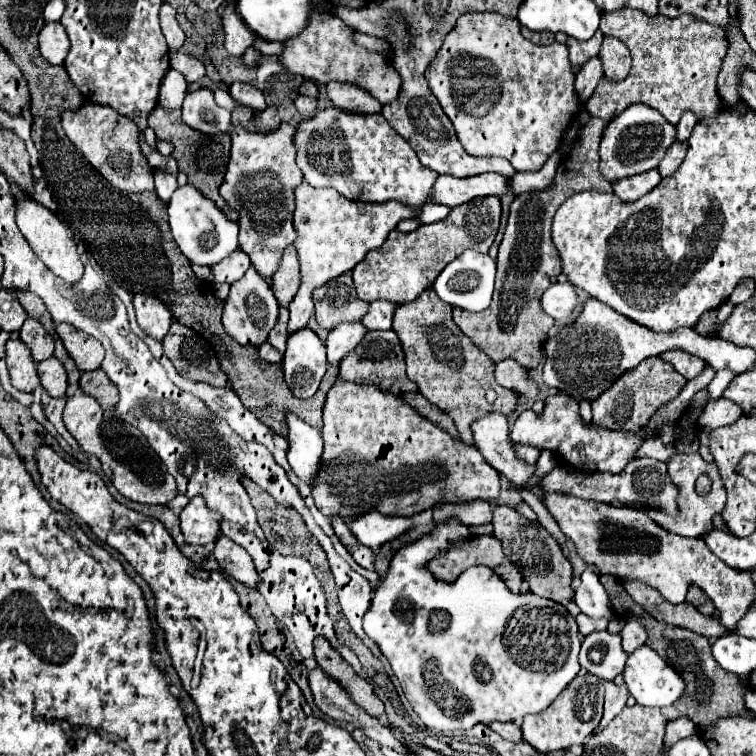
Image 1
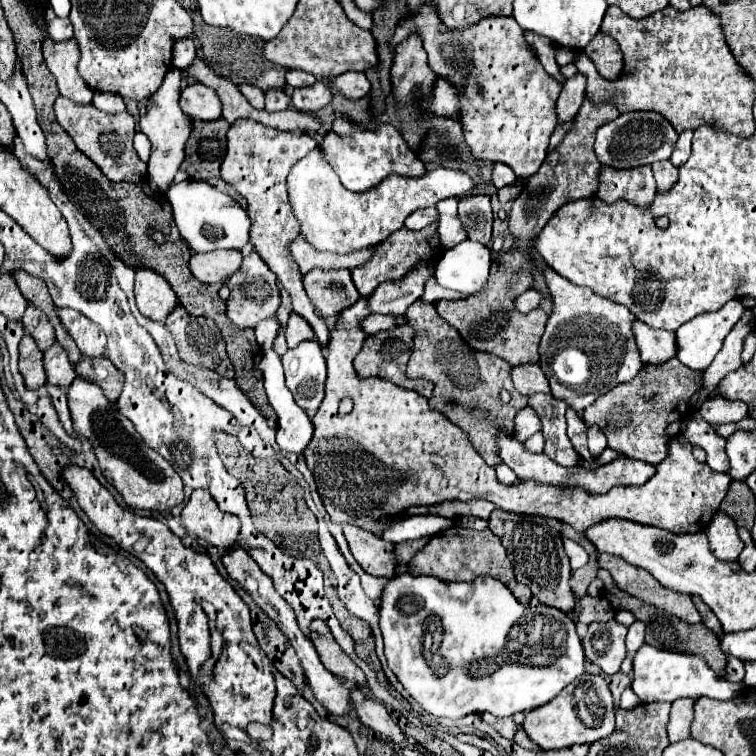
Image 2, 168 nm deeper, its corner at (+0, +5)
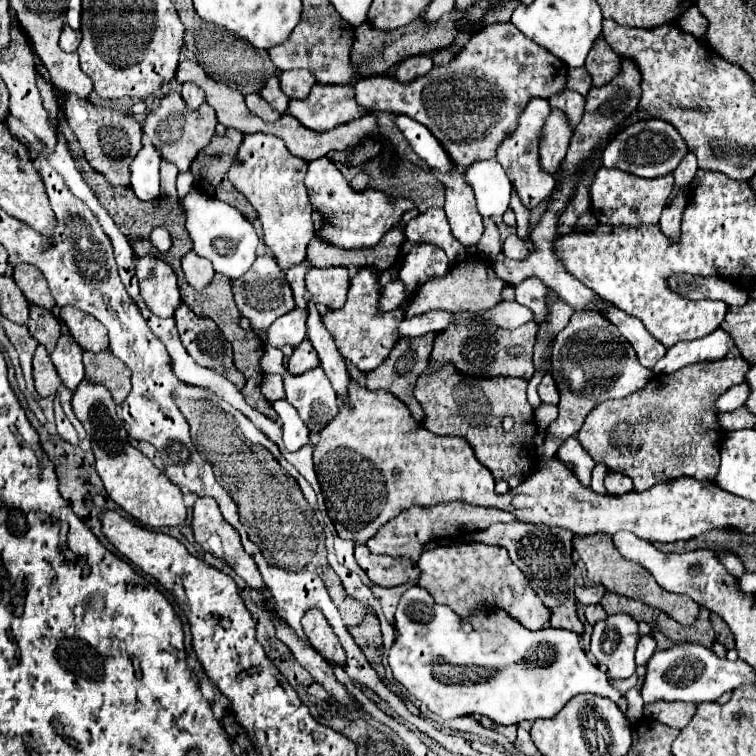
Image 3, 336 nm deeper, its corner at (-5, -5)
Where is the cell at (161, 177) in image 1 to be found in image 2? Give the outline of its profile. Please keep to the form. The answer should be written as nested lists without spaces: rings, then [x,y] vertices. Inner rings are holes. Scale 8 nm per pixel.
[[[172,68],[162,86],[156,90],[156,94],[152,94],[152,98],[148,100],[148,112],[144,118],[140,118],[140,128],[142,132],[150,138],[152,142],[152,154],[148,160],[148,182],[152,186],[152,190],[162,190],[166,192],[184,160],[184,144],[190,136],[192,130],[192,122],[190,118],[180,110],[179,97],[181,95],[182,72],[177,68]]]

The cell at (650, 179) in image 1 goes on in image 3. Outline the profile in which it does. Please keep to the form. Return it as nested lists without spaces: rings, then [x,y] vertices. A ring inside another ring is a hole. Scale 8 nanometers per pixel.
[[[597,168],[595,178],[589,186],[591,194],[591,214],[601,222],[609,226],[643,226],[643,224],[657,224],[661,210],[667,204],[667,198],[673,190],[673,176],[653,178],[645,180],[627,172],[621,172],[619,168]]]

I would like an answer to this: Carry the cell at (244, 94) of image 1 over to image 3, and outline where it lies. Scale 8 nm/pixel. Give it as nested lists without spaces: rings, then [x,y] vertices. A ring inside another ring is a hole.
[[[249,94],[249,96],[245,96],[245,102],[247,102],[247,108],[249,108],[255,116],[259,116],[261,120],[265,120],[265,122],[275,122],[275,120],[281,118],[281,114],[279,114],[277,110],[273,110],[259,94]]]

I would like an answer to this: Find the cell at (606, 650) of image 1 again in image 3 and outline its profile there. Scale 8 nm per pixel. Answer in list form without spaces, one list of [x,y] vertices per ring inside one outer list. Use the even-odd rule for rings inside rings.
[[[611,614],[593,626],[591,654],[605,666],[609,678],[635,674],[635,646],[639,642],[637,622],[629,614]]]

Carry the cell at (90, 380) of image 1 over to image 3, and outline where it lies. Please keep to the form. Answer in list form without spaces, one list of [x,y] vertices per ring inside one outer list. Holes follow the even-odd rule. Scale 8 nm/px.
[[[109,350],[101,354],[83,352],[83,364],[85,364],[85,378],[89,382],[107,386],[117,404],[121,404],[127,398],[127,394],[131,392],[131,372]]]

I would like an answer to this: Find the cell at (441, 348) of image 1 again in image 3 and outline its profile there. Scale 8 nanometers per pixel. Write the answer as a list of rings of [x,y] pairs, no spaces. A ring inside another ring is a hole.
[[[445,366],[441,372],[429,372],[417,380],[415,398],[423,406],[423,426],[437,436],[461,436],[465,438],[475,458],[491,470],[495,480],[505,480],[509,488],[519,486],[537,470],[537,446],[533,442],[537,424],[533,408],[527,400],[527,382],[521,378],[467,378],[453,366]],[[513,416],[515,426],[505,432],[503,418]]]

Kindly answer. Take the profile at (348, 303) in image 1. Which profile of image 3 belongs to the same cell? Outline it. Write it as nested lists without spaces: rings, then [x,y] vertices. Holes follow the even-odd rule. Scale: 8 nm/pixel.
[[[311,268],[305,276],[311,300],[331,310],[345,306],[349,290],[349,272],[345,268]]]

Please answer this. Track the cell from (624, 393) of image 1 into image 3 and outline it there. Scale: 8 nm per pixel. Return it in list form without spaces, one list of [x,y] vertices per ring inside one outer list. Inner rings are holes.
[[[733,346],[725,360],[713,364],[693,364],[665,376],[655,376],[643,390],[633,392],[627,398],[607,400],[595,406],[577,432],[577,440],[597,464],[605,464],[609,470],[629,476],[633,480],[633,492],[643,492],[655,484],[683,476],[695,480],[713,480],[719,470],[719,450],[725,436],[725,430],[721,430],[717,424],[719,412],[715,408],[715,400],[731,386],[745,382],[747,370],[749,362],[743,360],[739,350]]]

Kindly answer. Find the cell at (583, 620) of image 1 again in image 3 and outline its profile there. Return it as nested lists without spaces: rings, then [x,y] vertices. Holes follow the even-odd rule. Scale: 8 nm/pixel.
[[[591,604],[591,606],[585,608],[585,618],[587,618],[589,624],[595,624],[595,622],[607,618],[607,614],[605,614],[605,610],[601,608],[601,604]]]

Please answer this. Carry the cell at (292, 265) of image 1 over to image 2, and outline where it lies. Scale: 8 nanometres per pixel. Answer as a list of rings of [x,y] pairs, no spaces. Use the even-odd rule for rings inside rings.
[[[300,236],[292,242],[290,246],[290,254],[294,256],[300,274],[308,274],[314,268],[320,270],[340,270],[340,268],[356,268],[360,264],[364,264],[366,260],[370,260],[372,256],[372,248],[362,250],[362,252],[352,252],[348,256],[336,256],[336,254],[328,254],[328,252],[318,252],[314,250],[308,242],[304,242]]]

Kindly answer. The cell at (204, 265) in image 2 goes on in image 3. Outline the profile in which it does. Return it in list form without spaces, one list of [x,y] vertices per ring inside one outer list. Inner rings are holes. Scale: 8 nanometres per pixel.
[[[193,250],[187,252],[181,262],[183,262],[185,278],[187,278],[187,282],[189,282],[195,290],[205,288],[205,286],[209,284],[209,280],[213,278],[213,274],[215,274],[211,262],[205,260],[205,258],[201,258],[201,256],[197,256]]]

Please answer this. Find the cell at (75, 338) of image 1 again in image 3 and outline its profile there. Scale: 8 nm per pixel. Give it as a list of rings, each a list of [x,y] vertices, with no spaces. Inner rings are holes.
[[[63,306],[59,316],[65,320],[71,336],[83,350],[99,354],[109,348],[107,328],[95,316],[89,316],[73,306]]]

